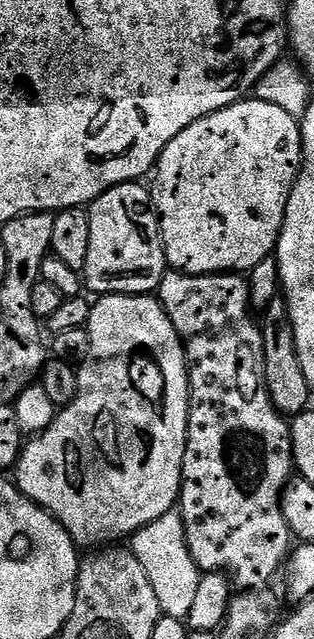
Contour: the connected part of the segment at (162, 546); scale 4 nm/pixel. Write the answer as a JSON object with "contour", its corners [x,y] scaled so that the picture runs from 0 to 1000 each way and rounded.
{"contour":[[[576,801],[510,806],[510,812],[443,828],[420,842],[420,858],[433,875],[446,875],[446,887],[459,887],[459,900],[471,900],[471,912],[484,912],[484,925],[497,925],[497,937],[510,937],[519,961],[570,969],[602,967],[646,898],[599,862]]]}

